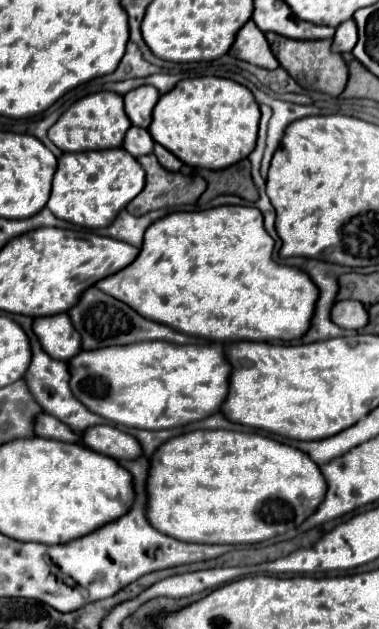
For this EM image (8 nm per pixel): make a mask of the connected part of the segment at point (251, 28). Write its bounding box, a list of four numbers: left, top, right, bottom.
[228,20,278,70]

